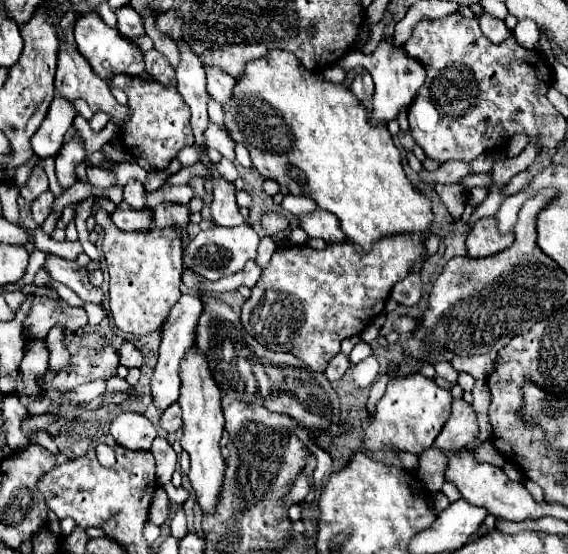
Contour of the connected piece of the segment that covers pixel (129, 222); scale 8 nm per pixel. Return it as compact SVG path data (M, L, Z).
M115 209L111 213L111 221L117 229L121 231L147 231L147 223L149 223L149 217L151 217L151 211L121 211L121 209Z

